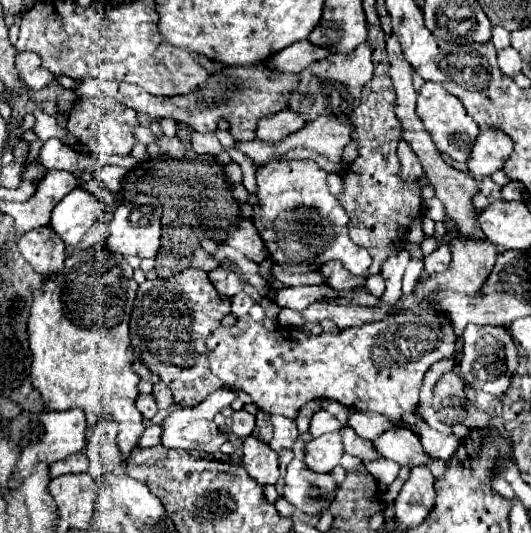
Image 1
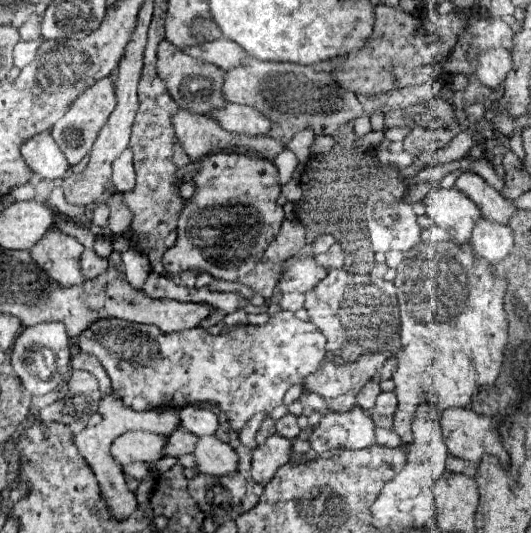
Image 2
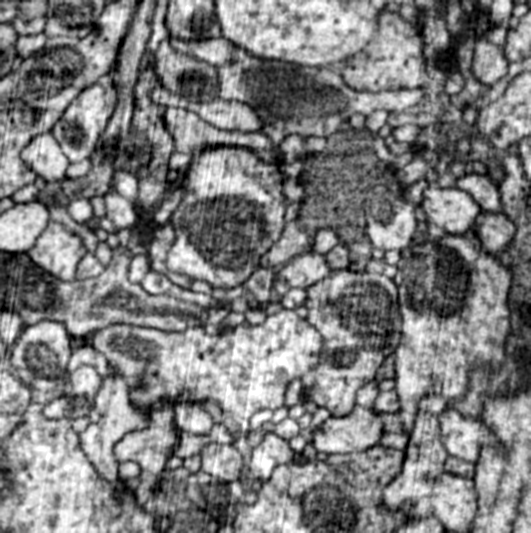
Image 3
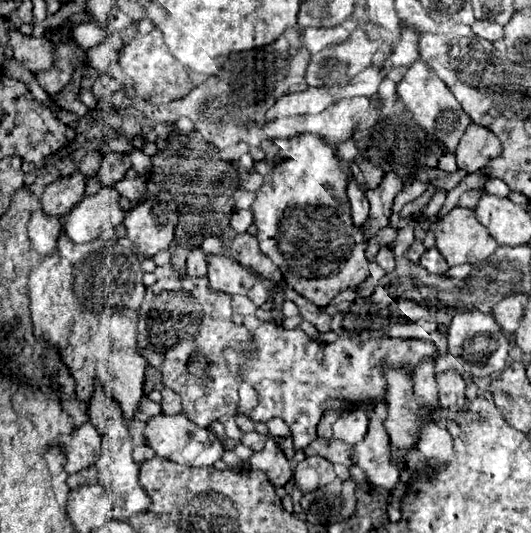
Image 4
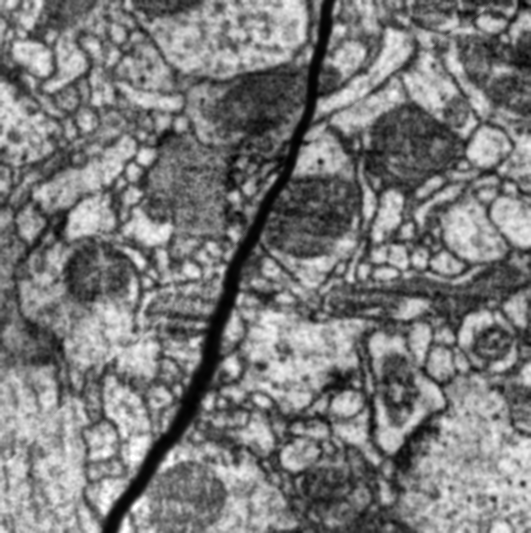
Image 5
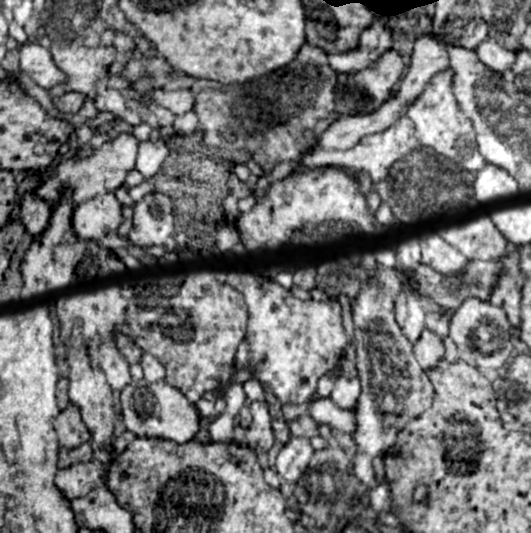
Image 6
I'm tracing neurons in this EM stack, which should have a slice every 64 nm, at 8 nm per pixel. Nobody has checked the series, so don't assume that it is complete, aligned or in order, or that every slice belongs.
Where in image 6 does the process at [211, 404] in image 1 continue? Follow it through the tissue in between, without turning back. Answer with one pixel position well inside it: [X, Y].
[148, 410]

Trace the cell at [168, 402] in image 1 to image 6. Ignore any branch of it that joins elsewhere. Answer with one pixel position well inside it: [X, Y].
[154, 371]

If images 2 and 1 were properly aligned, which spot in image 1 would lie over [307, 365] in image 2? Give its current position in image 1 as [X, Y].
[223, 365]

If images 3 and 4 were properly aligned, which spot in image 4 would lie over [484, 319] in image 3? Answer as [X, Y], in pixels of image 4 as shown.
[55, 329]

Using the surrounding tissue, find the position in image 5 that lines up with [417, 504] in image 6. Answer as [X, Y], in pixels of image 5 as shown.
[425, 506]

